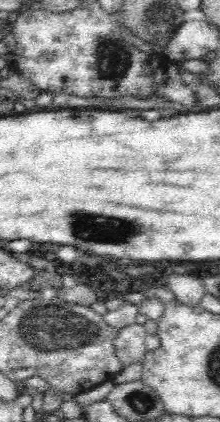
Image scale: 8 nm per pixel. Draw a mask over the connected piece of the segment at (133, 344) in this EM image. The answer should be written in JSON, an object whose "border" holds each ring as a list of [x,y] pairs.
{"border":[[[136,323],[118,330],[117,336],[114,337],[113,349],[122,370],[134,363],[142,363],[145,352],[148,351],[143,344],[146,335],[144,326]]]}

